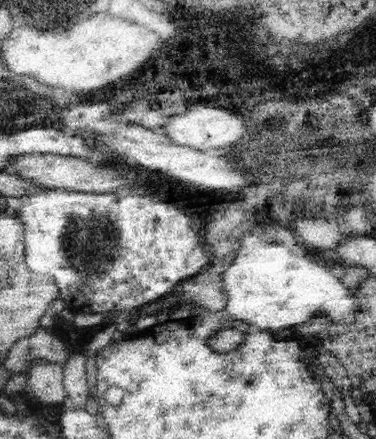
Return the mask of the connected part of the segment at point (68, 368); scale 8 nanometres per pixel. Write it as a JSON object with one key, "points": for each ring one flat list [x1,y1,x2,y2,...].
{"points":[[85,352,71,356,65,362,65,376,63,376,63,390,67,394,67,398,63,400,65,410,85,410,85,402,87,402,87,394,91,392,87,386,87,368,85,368,87,356]]}

